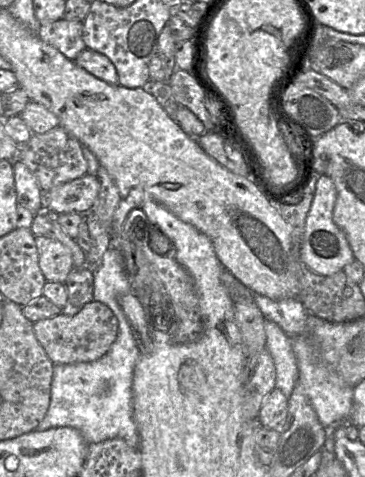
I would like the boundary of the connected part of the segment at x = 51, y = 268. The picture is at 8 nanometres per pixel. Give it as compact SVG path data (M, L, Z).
M39 236L35 238L39 266L47 282L64 283L73 267L72 255L59 241Z

